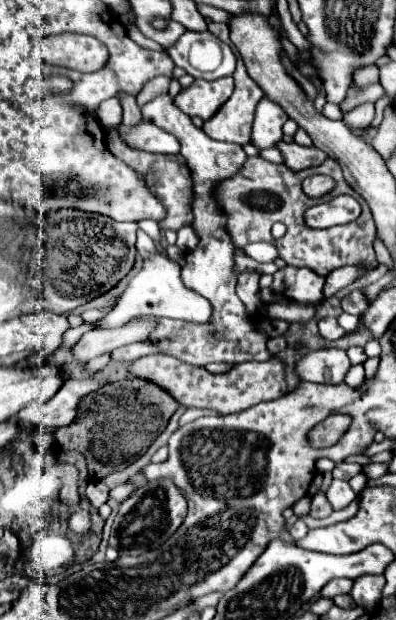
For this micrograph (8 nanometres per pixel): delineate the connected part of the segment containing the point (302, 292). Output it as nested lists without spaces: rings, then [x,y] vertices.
[[[283,267],[273,275],[271,289],[293,301],[321,305],[323,303],[323,285],[325,285],[325,277],[313,273],[311,269]]]

